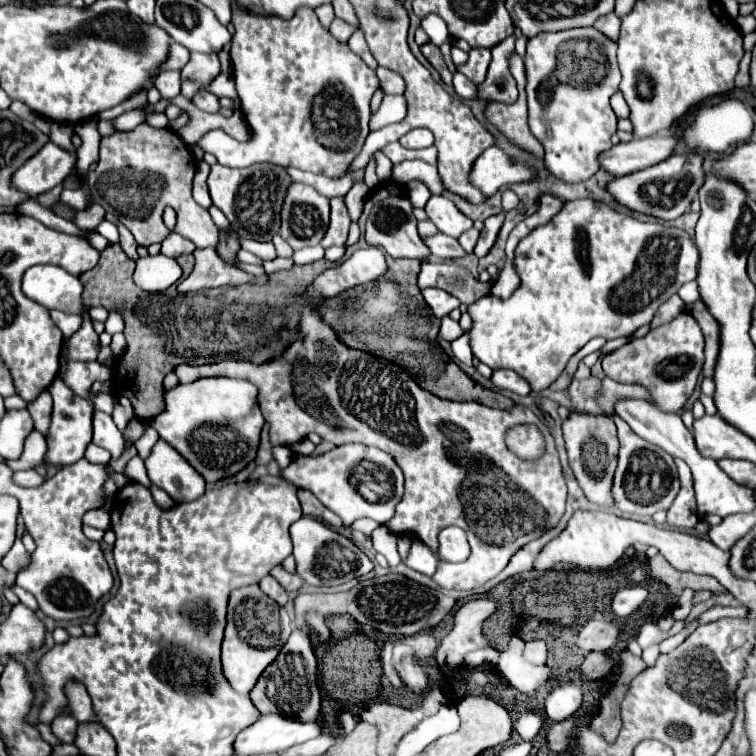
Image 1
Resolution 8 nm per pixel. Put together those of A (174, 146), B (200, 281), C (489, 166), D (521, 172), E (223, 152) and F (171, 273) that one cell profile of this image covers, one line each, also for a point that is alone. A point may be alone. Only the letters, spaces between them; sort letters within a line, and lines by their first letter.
A
B
C D
E
F

